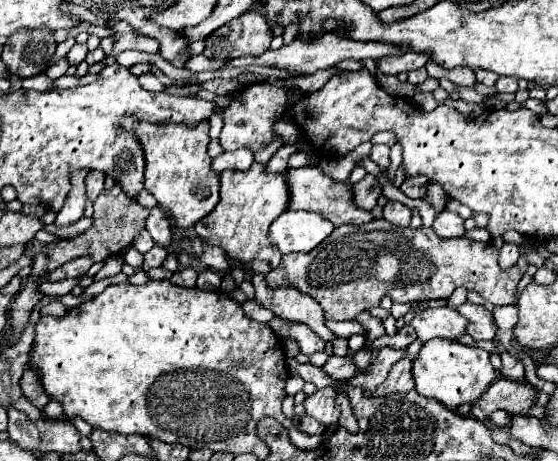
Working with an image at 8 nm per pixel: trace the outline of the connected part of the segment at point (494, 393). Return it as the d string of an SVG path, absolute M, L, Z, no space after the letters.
M499 378L495 380L487 392L479 398L479 402L473 404L473 416L481 422L489 422L489 416L493 410L505 410L509 414L523 414L529 416L531 406L537 400L537 388L531 386L525 380L507 380Z

